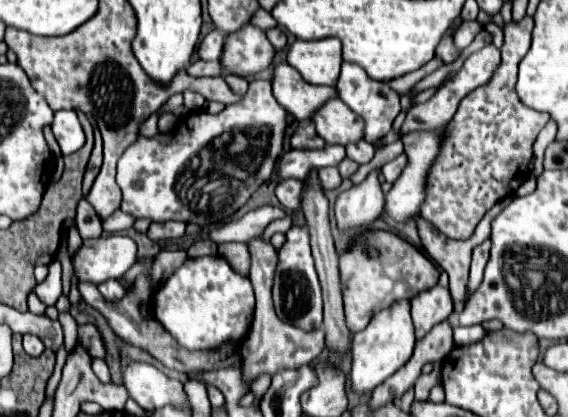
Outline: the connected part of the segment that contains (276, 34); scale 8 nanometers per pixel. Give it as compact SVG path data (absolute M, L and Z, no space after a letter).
M272 28L272 30L268 30L266 32L266 36L268 36L268 40L270 40L270 44L276 48L276 50L282 50L284 46L286 46L286 32L282 30L282 28Z

